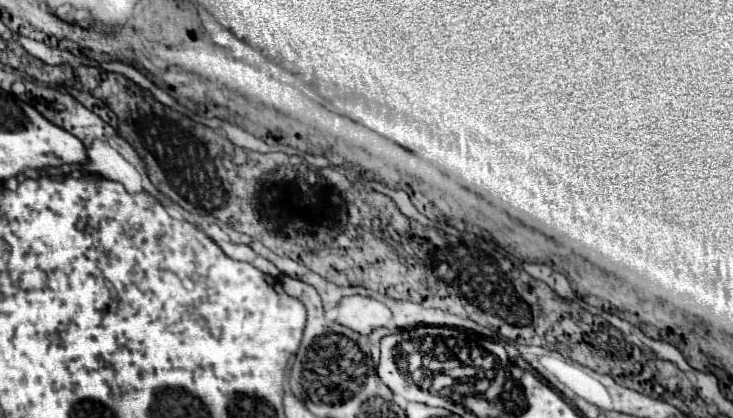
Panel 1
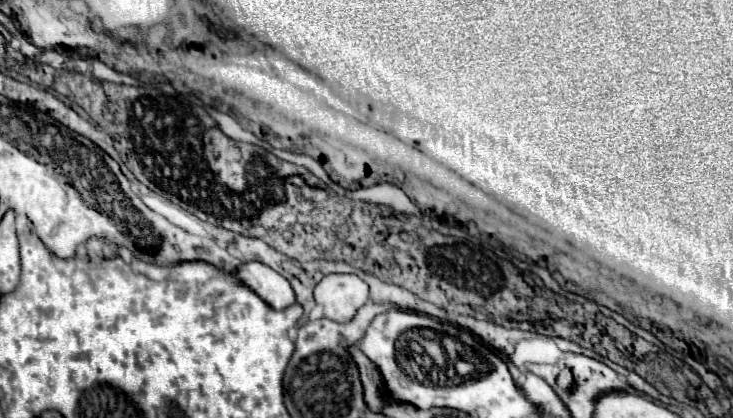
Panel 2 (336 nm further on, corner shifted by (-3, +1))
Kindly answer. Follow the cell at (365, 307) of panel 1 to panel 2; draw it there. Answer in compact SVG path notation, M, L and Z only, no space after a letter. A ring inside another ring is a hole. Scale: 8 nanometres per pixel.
M329 274L317 284L315 300L323 306L325 318L349 322L369 302L369 286L355 274Z

